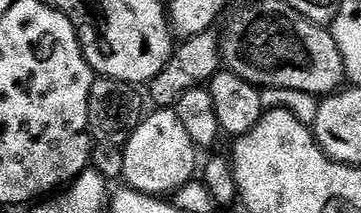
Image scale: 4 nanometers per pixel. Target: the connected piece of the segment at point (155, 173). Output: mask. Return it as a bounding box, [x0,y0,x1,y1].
[120,107,198,197]

